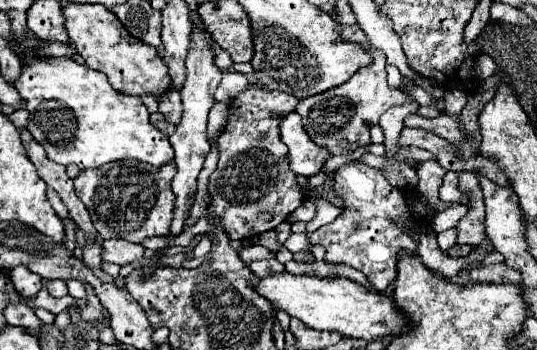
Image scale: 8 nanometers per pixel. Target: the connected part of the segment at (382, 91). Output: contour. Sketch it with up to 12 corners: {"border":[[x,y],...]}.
{"border":[[386,55],[296,111],[316,145],[348,155],[408,99],[386,83]]}

